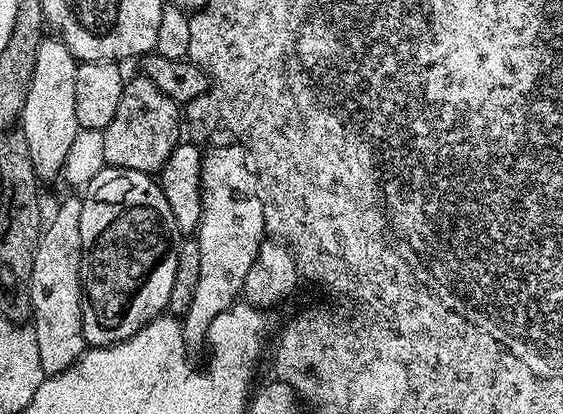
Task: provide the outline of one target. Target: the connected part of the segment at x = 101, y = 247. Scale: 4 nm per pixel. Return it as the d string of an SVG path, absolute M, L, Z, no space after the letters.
M106 165L84 190L81 195L83 214L79 221L79 234L83 236L83 337L90 348L112 347L139 333L139 329L146 327L168 308L182 240L175 225L175 213L171 213L171 205L167 205L167 197L163 197L160 182L152 174Z

